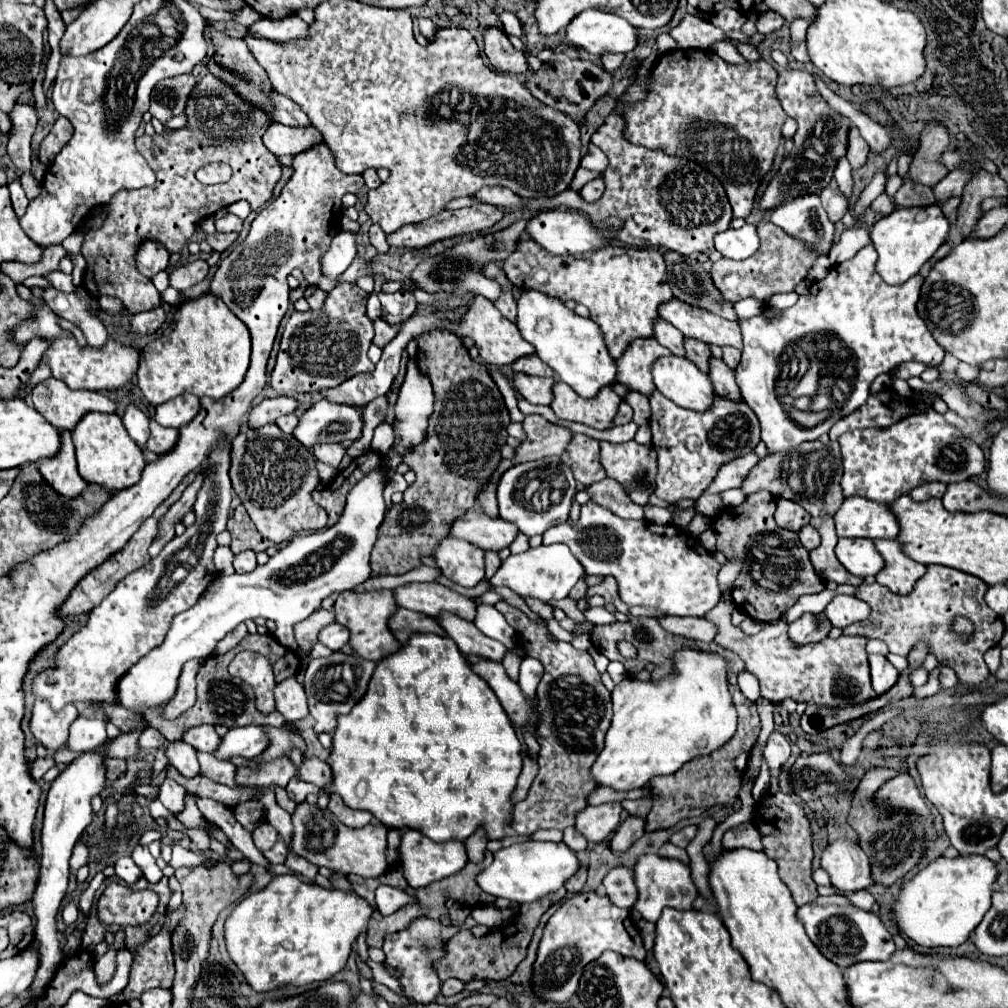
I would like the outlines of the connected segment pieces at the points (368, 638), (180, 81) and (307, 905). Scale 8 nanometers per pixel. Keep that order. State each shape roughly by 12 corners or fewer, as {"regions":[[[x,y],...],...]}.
{"regions":[[[391,589],[347,591],[337,623],[357,655],[381,661],[401,649],[387,627],[399,605]],[[169,77],[151,93],[161,123],[183,113],[195,77]],[[275,875],[225,921],[257,993],[339,973],[373,907]]]}

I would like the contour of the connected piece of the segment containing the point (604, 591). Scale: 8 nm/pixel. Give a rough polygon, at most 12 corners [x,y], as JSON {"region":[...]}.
{"region":[[605,577],[601,585],[589,587],[591,595],[619,595],[617,581]]}

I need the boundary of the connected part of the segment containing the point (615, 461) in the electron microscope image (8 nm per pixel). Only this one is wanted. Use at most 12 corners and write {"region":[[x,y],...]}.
{"region":[[601,441],[601,465],[633,503],[655,491],[653,445]]}

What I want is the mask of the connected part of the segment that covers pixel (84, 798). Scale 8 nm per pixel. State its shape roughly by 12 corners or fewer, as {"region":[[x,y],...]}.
{"region":[[77,757],[51,783],[33,893],[43,995],[63,959],[57,913],[73,845],[105,787],[105,757]]}

